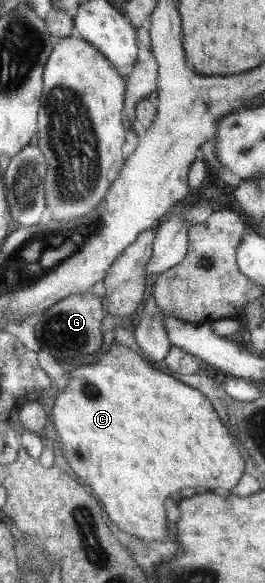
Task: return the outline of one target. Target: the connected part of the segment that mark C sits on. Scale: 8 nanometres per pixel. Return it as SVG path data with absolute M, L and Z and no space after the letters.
M119 343L110 346L109 350L102 354L95 362L88 364L80 364L69 373L69 380L65 384L65 391L61 391L53 399L53 406L51 408L51 422L53 422L53 430L57 434L57 446L59 452L65 459L67 466L71 468L73 474L83 483L89 486L90 491L94 492L97 500L101 501L101 506L104 507L105 514L111 523L115 523L123 532L130 534L137 538L144 538L147 540L163 540L165 538L165 512L163 512L163 498L169 498L169 494L163 492L175 492L181 488L233 488L237 484L243 472L243 458L237 454L237 448L233 448L233 440L227 434L225 426L219 422L219 418L215 416L211 404L205 400L205 395L185 383L177 382L175 378L165 376L163 372L153 370L143 358L139 358L135 352L131 352L125 346L119 346Z

